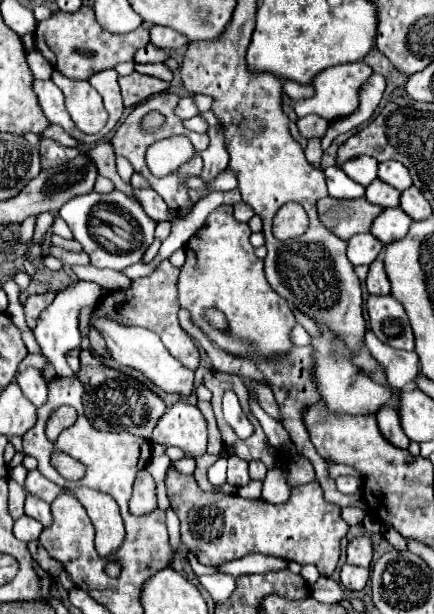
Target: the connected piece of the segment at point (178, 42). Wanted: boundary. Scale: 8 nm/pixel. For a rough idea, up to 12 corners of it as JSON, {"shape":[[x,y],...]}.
{"shape":[[152,26],[150,40],[162,50],[176,50],[190,42],[166,26]]}

